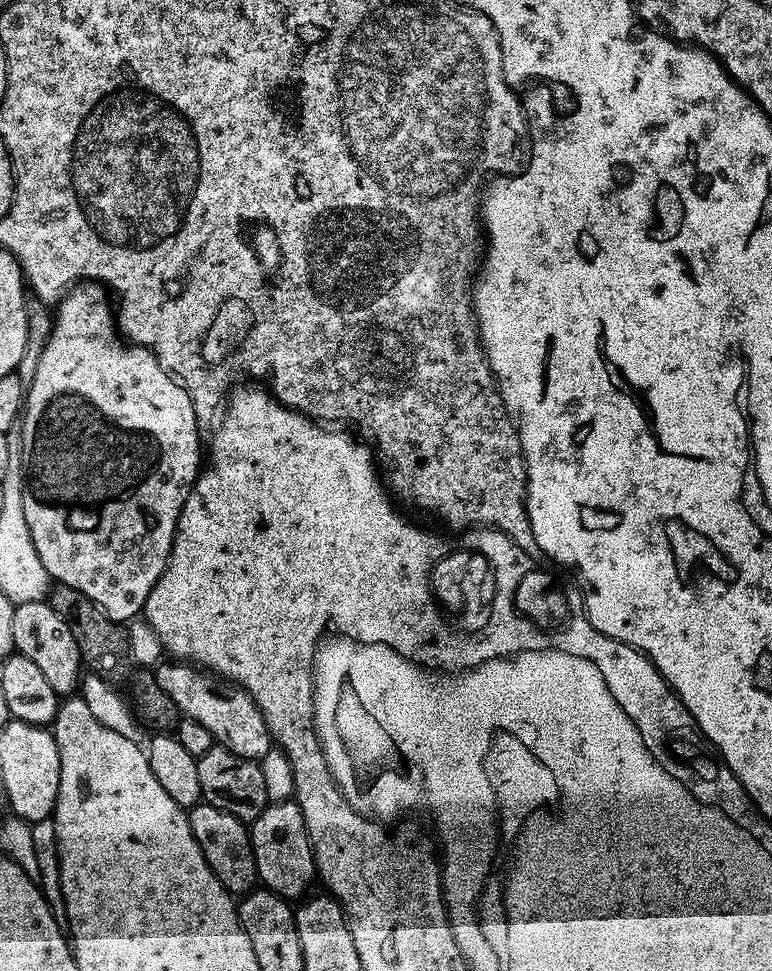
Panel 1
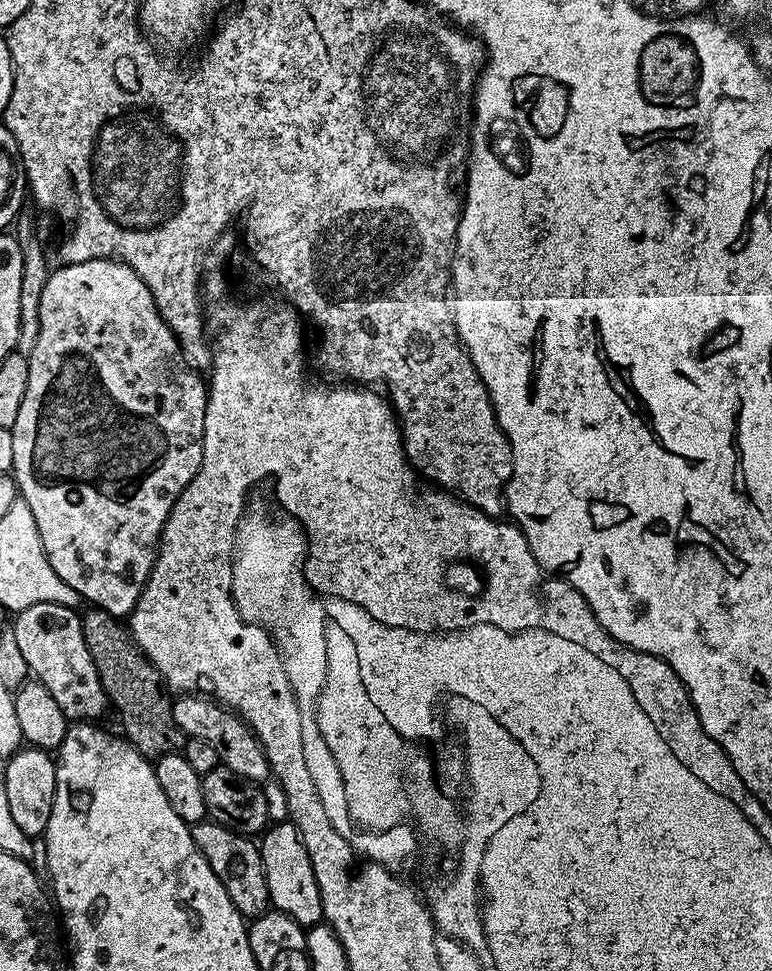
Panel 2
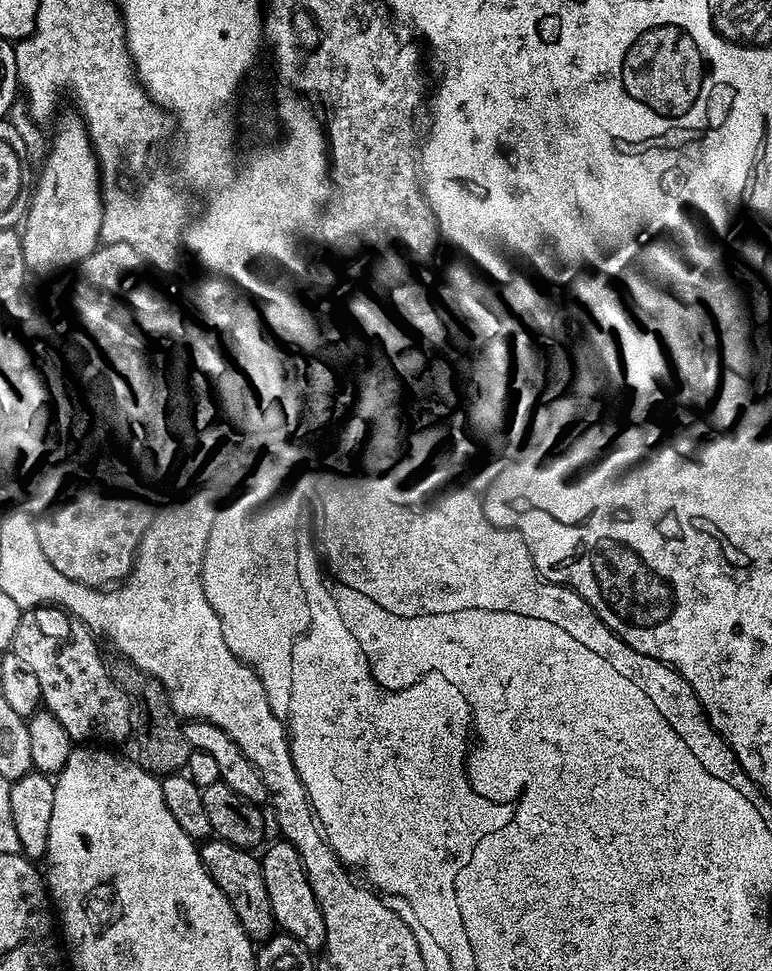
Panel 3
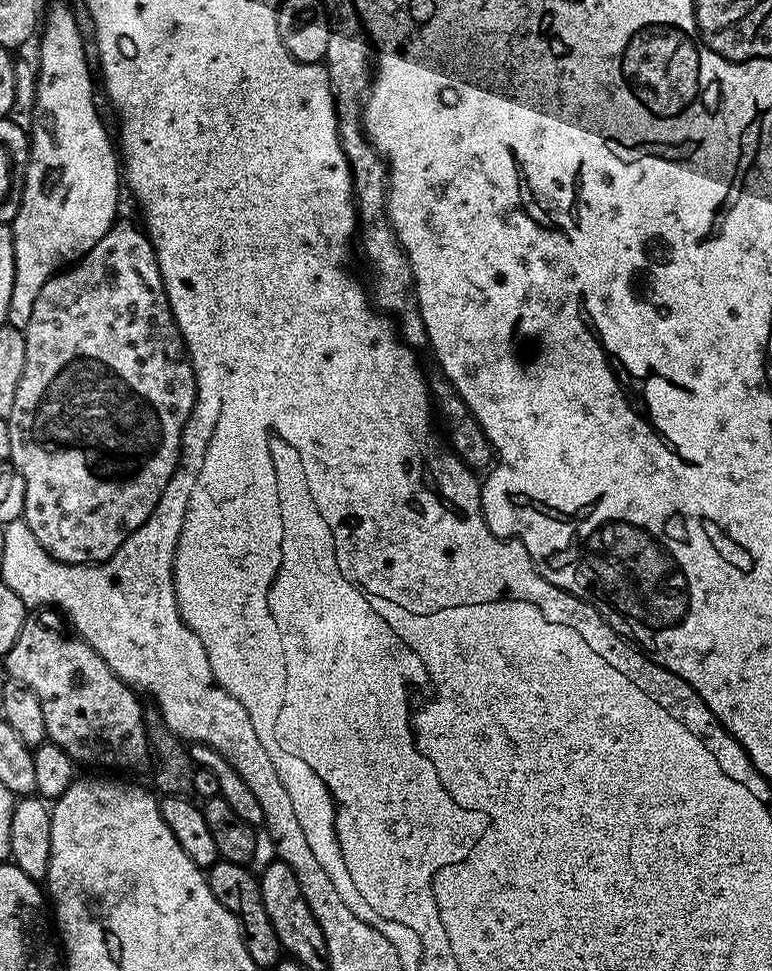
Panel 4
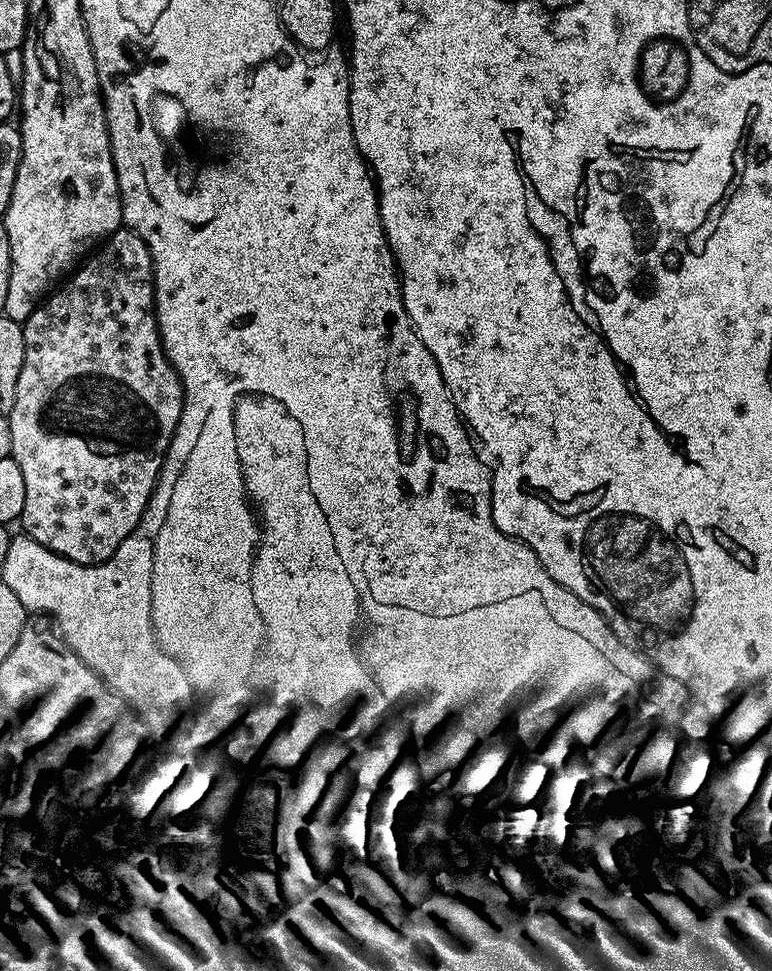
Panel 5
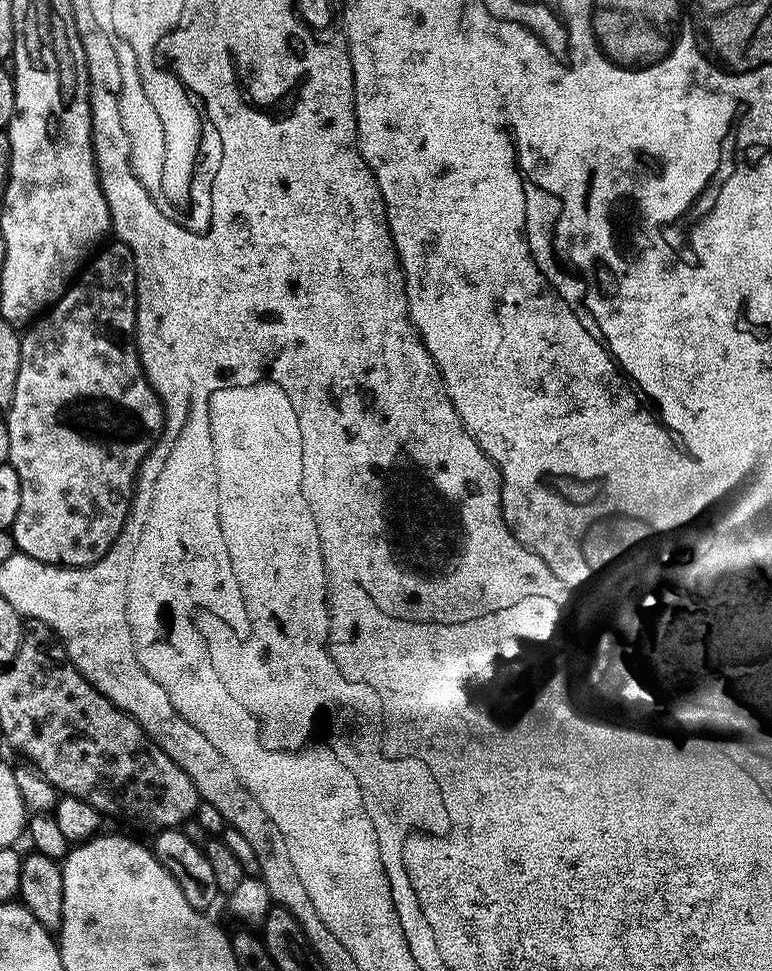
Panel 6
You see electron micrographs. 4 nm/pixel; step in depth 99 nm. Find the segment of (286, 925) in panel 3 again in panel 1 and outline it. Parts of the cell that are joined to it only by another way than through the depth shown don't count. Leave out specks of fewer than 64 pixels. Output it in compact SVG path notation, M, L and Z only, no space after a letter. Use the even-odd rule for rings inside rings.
M288 798L281 804L269 803L268 808L262 810L262 814L258 814L256 820L251 821L250 835L259 883L289 902L307 897L310 892L308 887L311 886L312 879L317 879L318 873L306 822L295 799Z

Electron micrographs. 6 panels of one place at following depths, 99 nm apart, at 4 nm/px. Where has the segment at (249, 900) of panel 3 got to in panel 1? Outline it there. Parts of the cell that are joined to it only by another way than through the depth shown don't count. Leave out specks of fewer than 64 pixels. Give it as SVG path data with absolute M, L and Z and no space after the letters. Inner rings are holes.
M203 802L187 809L190 830L210 866L210 870L222 882L222 886L230 894L247 894L257 887L258 877L250 828L245 821L234 818L234 814L226 814L226 810L218 810L218 806L210 806Z

